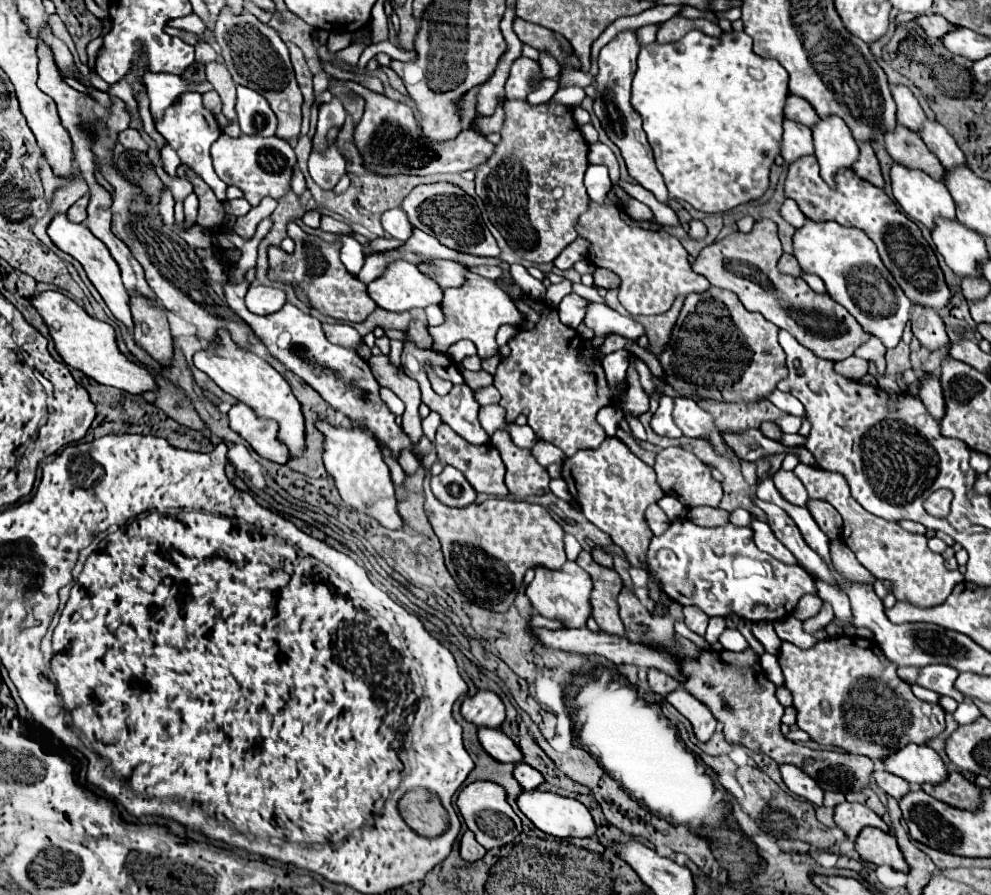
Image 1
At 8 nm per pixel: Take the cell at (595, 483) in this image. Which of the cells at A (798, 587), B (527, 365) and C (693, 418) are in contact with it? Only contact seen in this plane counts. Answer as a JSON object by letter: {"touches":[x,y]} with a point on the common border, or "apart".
{"A":{"touches":[646,552]},"B":{"touches":[587,448]},"C":"apart"}

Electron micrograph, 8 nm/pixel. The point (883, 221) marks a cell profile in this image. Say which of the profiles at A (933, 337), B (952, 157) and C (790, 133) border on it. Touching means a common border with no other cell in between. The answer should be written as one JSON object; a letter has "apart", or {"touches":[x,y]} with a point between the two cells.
{"A":{"touches":[926,307]},"B":"apart","C":{"touches":[800,158]}}

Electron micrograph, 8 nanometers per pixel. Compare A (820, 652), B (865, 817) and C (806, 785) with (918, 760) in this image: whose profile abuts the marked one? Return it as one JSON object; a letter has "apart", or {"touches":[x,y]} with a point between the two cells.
{"A":{"touches":[902,748]},"B":"apart","C":"apart"}

